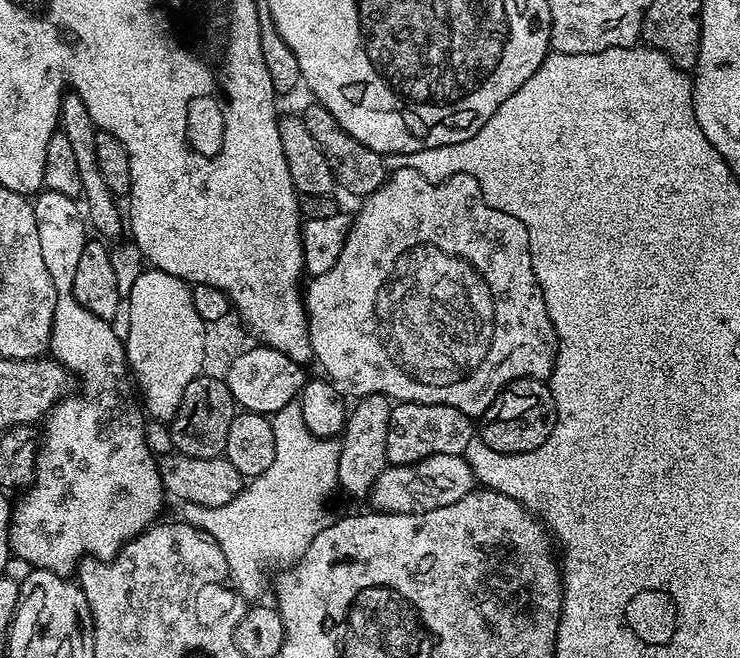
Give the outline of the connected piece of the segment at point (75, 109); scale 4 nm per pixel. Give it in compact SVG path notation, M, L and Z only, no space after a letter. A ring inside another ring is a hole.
M69 91L60 102L59 131L66 134L70 146L74 150L74 158L78 161L78 175L82 178L82 204L86 209L86 220L91 231L97 237L112 242L115 236L125 235L126 220L122 208L118 205L118 197L106 186L102 174L98 174L98 158L96 157L96 133L98 131L94 118L90 118L90 110L86 110L86 102L82 102L79 94ZM88 207L88 208L87 208ZM96 231L96 232L95 232Z

